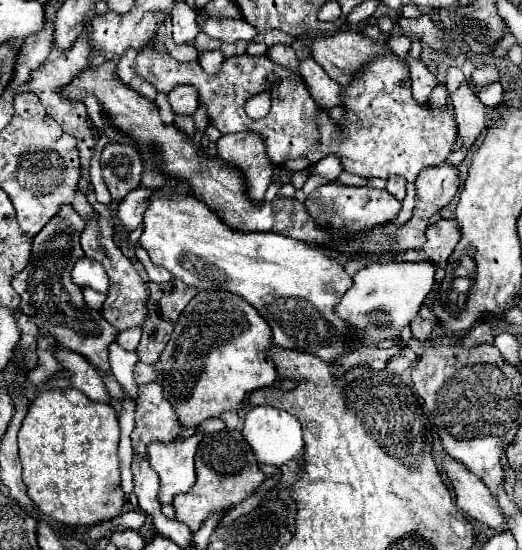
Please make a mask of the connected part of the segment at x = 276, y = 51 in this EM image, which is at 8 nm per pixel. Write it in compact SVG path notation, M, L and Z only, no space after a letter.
M285 44L271 46L269 52L267 52L267 58L273 64L279 64L279 66L287 68L289 72L299 74L299 58L297 58L297 54L295 54L295 50L291 46L285 46Z

